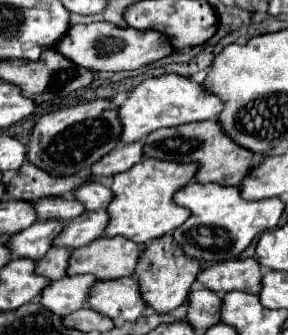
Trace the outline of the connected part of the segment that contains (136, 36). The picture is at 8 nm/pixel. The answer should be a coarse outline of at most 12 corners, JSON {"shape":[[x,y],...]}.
{"shape":[[77,24],[53,46],[75,66],[137,70],[171,54],[153,30]]}

